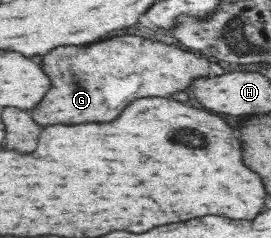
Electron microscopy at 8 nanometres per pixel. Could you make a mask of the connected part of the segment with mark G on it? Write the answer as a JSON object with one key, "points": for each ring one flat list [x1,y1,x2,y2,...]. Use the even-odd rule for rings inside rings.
{"points":[[124,35,114,39,104,39,88,47,62,47,50,55,42,57,42,69,52,79,52,89,46,99,42,99,32,111,38,125,78,125,78,123,110,123,114,121,132,101,140,97,170,97,192,87,192,81,209,77,210,62,193,51,178,49,138,35]]}

